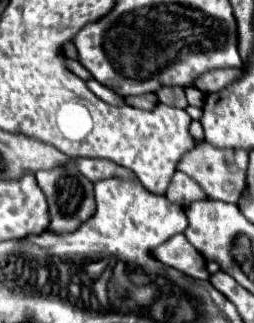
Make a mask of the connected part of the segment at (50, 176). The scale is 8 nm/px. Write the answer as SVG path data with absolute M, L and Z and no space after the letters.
M62 166L62 168L54 168L48 172L36 172L36 180L38 186L42 188L42 192L46 194L48 200L48 212L50 212L50 232L56 234L64 234L64 232L74 232L82 222L86 222L96 204L94 204L94 192L92 192L92 182L88 182L74 166Z

